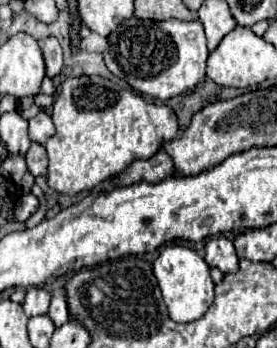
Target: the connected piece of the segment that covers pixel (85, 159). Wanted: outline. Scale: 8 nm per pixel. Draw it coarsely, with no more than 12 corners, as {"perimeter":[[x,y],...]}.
{"perimeter":[[111,79],[59,85],[47,183],[71,197],[153,157],[173,109]]}

